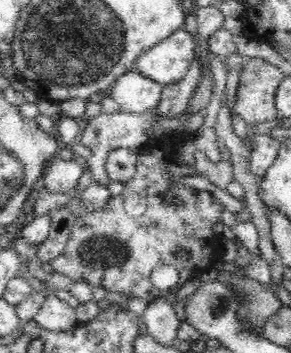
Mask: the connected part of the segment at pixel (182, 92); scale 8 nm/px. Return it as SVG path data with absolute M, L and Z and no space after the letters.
M196 59L181 81L163 86L161 101L156 110L158 114L168 119L176 119L188 112L191 105L190 97L196 93L200 79L202 79L202 60Z

